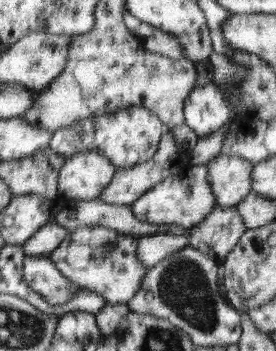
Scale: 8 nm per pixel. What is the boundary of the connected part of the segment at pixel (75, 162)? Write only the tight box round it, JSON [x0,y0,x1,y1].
[57,151,116,200]

